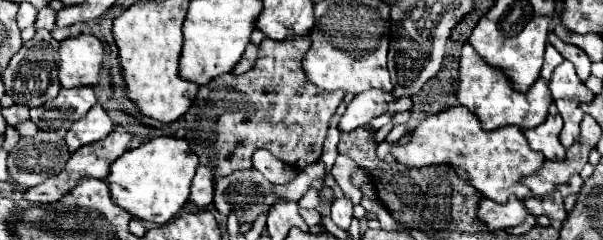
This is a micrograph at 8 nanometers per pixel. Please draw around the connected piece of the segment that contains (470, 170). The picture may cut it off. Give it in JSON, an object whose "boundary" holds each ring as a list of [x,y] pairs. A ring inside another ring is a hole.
{"boundary":[[[462,105],[430,115],[414,129],[410,143],[406,143],[404,147],[394,147],[392,153],[396,161],[408,167],[448,163],[456,169],[458,175],[470,179],[470,183],[484,197],[490,197],[498,203],[506,203],[510,195],[516,195],[520,199],[530,197],[532,193],[522,183],[522,179],[536,173],[546,163],[546,157],[542,157],[542,153],[530,149],[522,129],[518,129],[516,125],[506,125],[502,129],[486,131],[482,129],[478,117],[470,115],[470,111],[462,109]]]}

